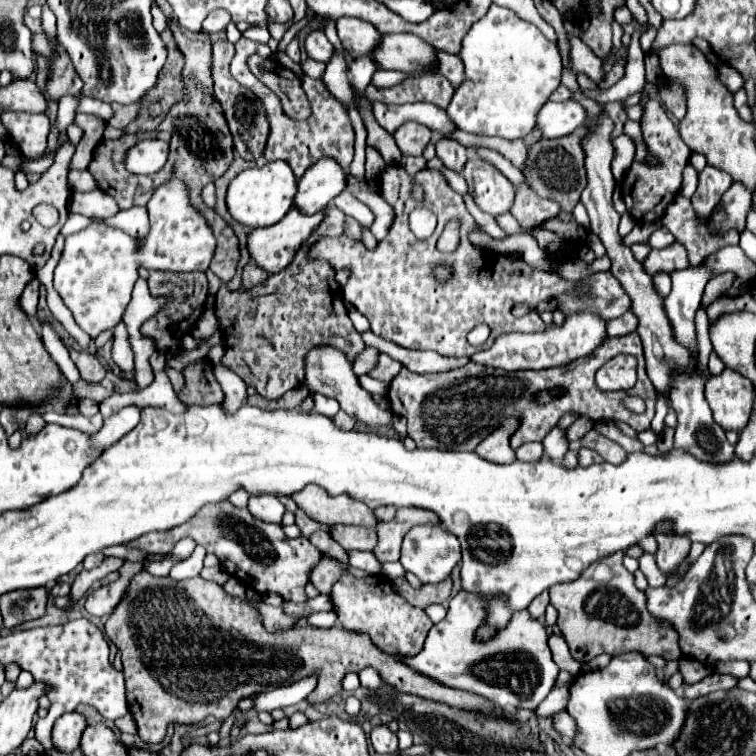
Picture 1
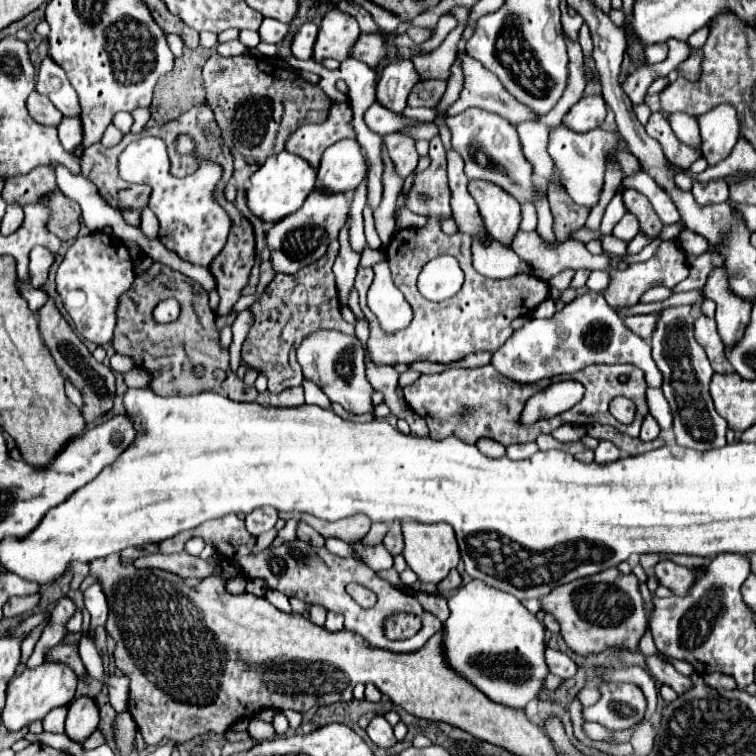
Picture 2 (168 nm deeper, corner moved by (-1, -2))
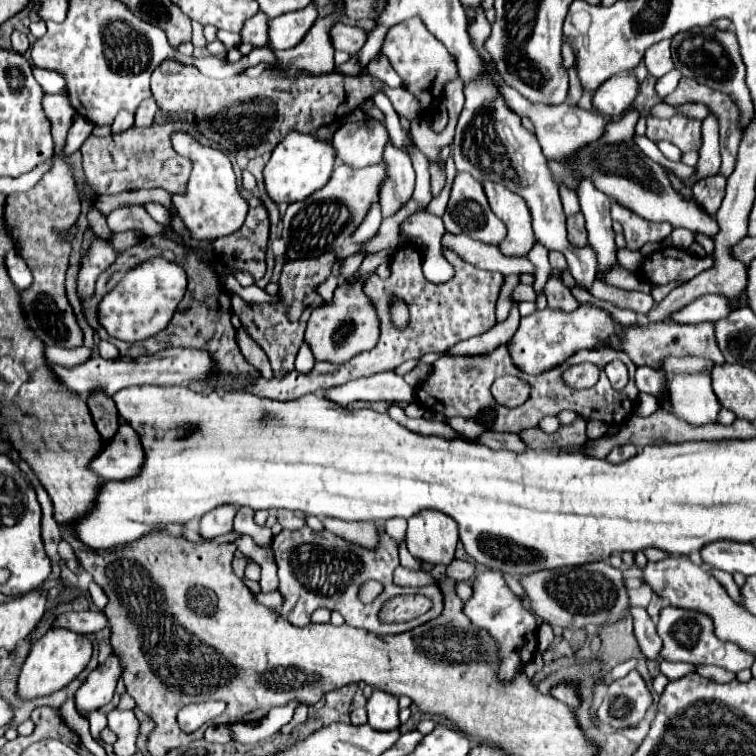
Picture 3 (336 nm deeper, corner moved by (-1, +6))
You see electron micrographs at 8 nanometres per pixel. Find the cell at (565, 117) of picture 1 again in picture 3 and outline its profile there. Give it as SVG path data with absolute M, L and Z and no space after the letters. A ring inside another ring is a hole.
M625 72L617 74L617 78L609 78L609 82L605 82L597 94L593 94L593 104L599 108L599 112L617 118L633 106L637 94L639 80L631 72Z

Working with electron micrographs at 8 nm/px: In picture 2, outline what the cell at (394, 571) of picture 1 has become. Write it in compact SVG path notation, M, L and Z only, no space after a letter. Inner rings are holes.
M353 544L353 546L363 556L363 562L367 566L371 566L373 570L389 570L389 568L393 568L393 556L385 550L383 544L373 546L373 548L365 548L361 544Z

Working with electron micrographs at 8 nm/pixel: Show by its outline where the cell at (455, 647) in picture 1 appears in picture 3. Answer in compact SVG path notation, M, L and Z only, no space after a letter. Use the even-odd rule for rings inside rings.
M485 572L475 578L473 584L473 596L469 602L465 602L465 614L479 626L485 628L493 638L499 642L499 658L501 658L501 668L499 668L499 678L509 680L517 670L521 670L535 654L537 650L537 622L531 610L525 610L521 606L521 600L507 588L505 580L497 572Z

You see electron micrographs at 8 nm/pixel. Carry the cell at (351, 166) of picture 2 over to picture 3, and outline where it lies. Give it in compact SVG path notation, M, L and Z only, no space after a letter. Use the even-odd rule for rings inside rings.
M381 120L345 122L333 134L337 158L347 166L357 168L379 164L387 142L389 132Z

